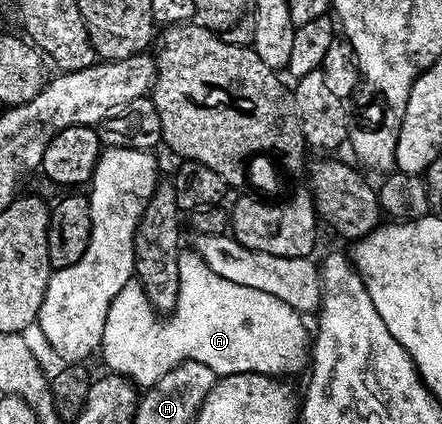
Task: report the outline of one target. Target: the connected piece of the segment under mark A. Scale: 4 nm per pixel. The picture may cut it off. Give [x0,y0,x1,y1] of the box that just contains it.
[100,249,308,387]

